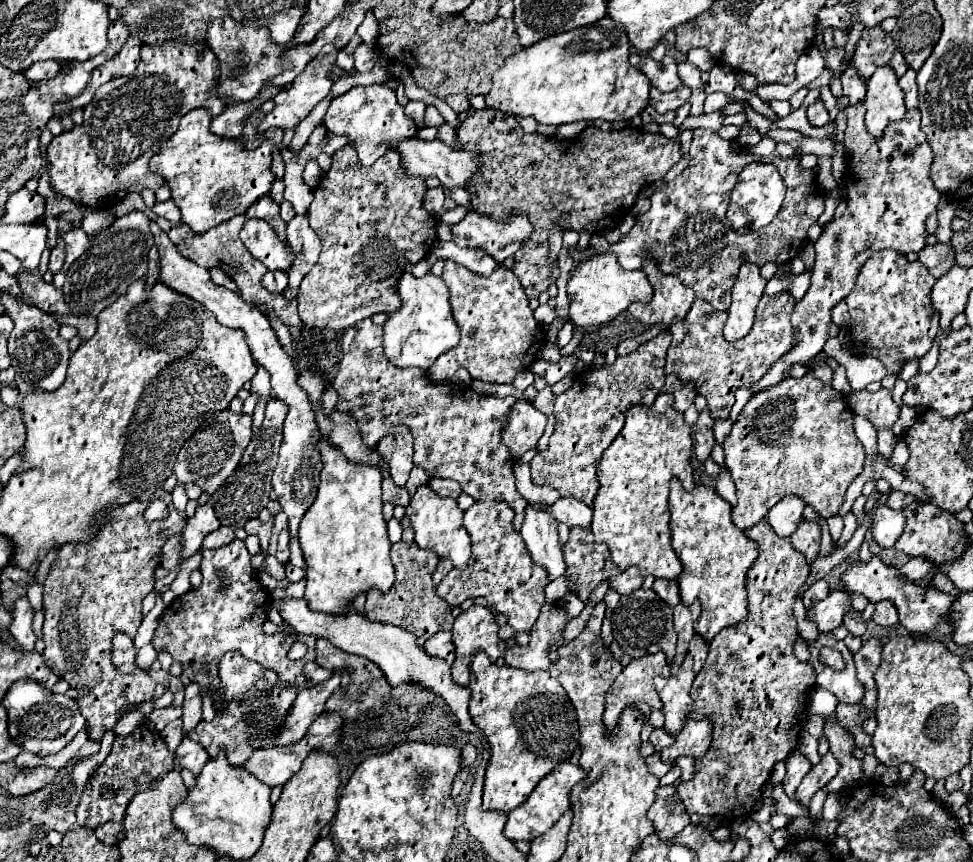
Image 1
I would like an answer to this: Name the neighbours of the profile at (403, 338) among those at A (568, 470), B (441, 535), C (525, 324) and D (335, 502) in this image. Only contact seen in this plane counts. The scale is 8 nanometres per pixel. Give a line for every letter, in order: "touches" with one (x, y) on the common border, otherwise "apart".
A: apart
B: apart
C: touches (453, 318)
D: apart

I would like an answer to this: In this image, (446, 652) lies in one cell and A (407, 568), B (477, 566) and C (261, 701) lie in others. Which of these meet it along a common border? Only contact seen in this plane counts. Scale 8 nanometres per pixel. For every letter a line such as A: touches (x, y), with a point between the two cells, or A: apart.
A: touches (435, 633)
B: apart
C: apart

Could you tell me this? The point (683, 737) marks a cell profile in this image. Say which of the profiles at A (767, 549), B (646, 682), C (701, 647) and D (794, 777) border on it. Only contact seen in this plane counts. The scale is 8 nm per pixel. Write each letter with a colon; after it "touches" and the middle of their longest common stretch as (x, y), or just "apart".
A: touches (711, 732)
B: apart
C: apart
D: apart

